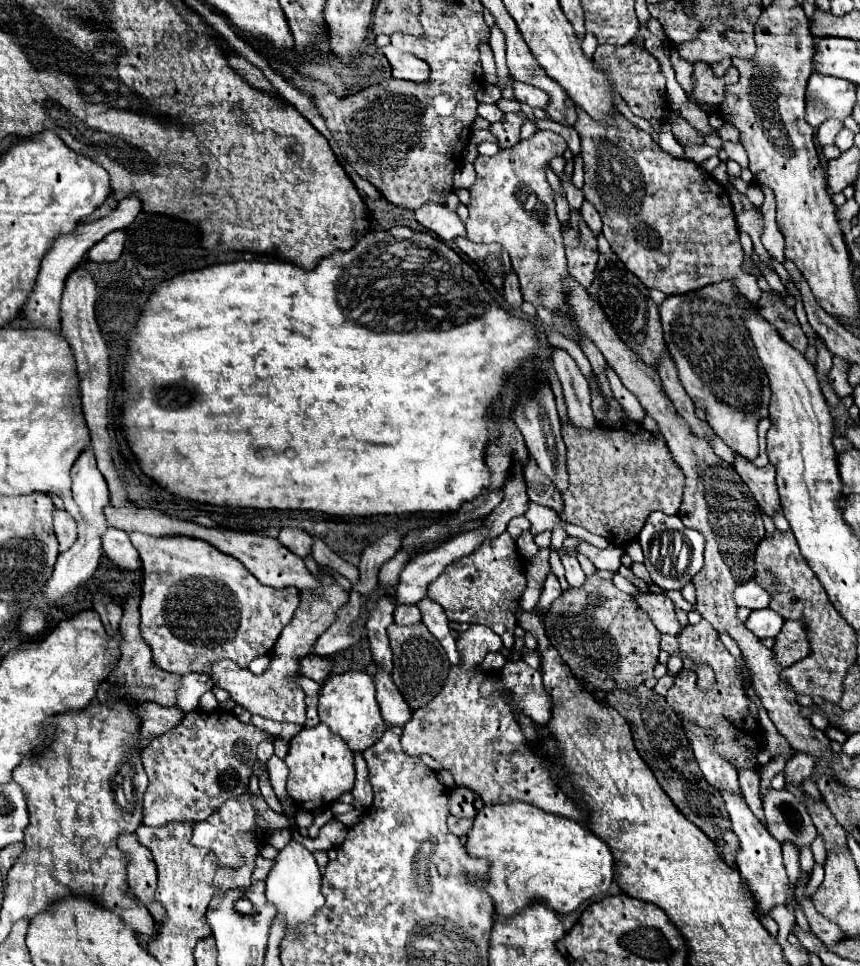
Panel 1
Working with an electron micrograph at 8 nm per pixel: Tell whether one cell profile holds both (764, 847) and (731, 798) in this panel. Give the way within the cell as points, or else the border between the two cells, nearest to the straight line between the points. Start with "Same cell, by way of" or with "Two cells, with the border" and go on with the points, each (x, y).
Same cell, by way of (746, 824)

